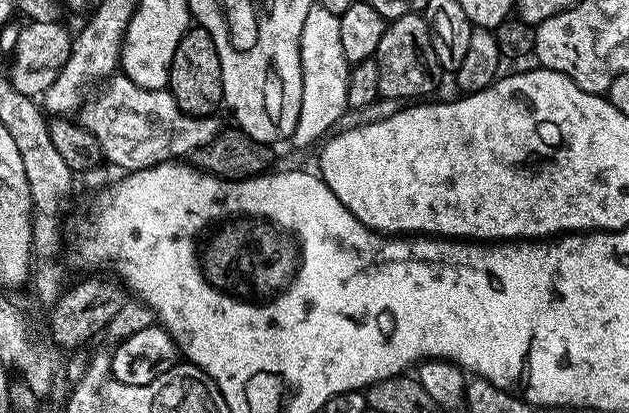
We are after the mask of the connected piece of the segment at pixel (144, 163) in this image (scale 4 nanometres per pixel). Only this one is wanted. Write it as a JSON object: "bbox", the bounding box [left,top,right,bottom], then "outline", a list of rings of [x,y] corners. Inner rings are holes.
{"bbox":[77,75,221,171],"outline":[[[115,75],[98,92],[83,102],[77,120],[97,139],[104,158],[123,169],[119,171],[148,169],[166,161],[190,158],[221,131],[218,116],[194,117],[181,111],[167,89],[137,87],[128,77]]]}

